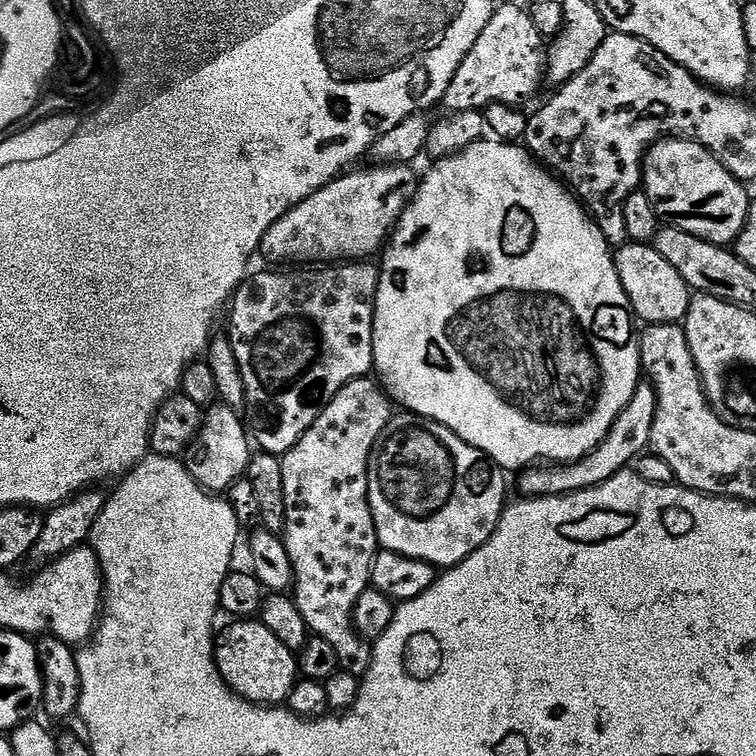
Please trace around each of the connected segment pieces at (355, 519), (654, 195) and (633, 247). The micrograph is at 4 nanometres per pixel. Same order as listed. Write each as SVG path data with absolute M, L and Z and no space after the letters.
M365 378L350 382L341 392L334 394L314 426L310 426L310 430L302 434L300 441L280 461L282 486L286 490L286 506L282 510L286 530L282 539L293 564L296 605L298 610L302 610L302 618L306 618L309 633L326 638L326 642L334 646L340 659L339 671L349 672L355 678L363 678L372 665L369 641L358 635L352 622L358 598L362 598L362 594L371 585L372 563L378 551L376 523L368 501L368 463L371 460L373 463L374 453L382 437L389 431L392 408L394 409L393 401L375 379Z
M665 138L656 141L648 149L644 157L644 178L642 191L650 198L650 202L656 208L656 213L665 221L670 222L671 227L686 230L686 234L694 234L711 244L721 246L735 245L740 231L748 217L750 197L745 185L726 166L720 163L720 159L708 148L687 138Z
M629 242L615 249L616 269L618 278L622 278L622 288L632 303L632 312L645 320L645 325L680 324L688 315L688 307L694 295L688 283L658 254L652 244L637 244Z

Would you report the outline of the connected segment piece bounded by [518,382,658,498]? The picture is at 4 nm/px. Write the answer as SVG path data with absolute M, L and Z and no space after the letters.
M641 382L636 387L634 398L628 401L626 410L612 424L610 434L588 456L573 464L533 466L519 473L520 493L524 498L538 496L566 496L569 492L581 492L598 486L620 472L625 471L651 445L654 420L658 414L658 394L650 382Z

